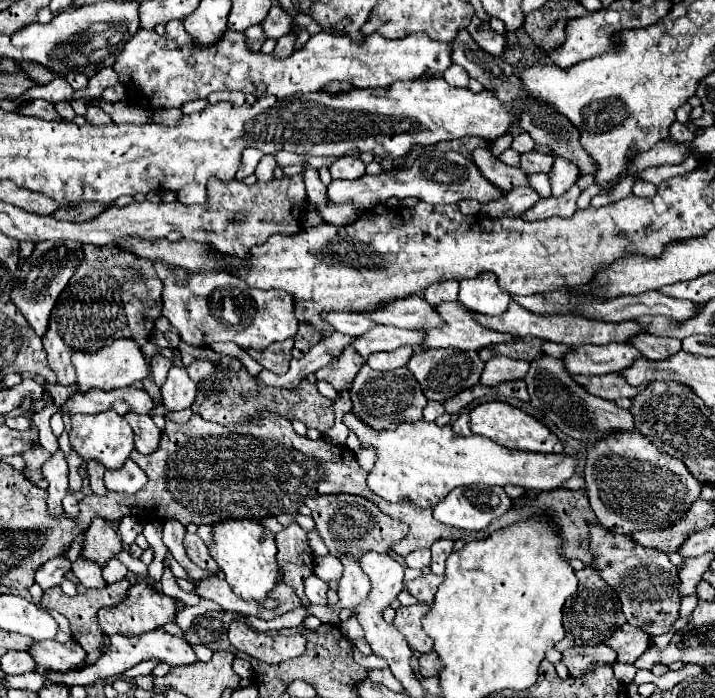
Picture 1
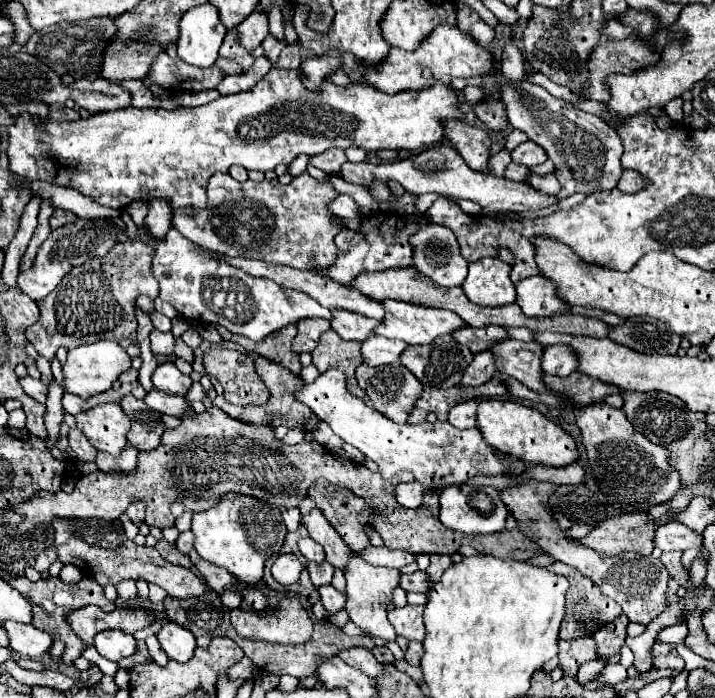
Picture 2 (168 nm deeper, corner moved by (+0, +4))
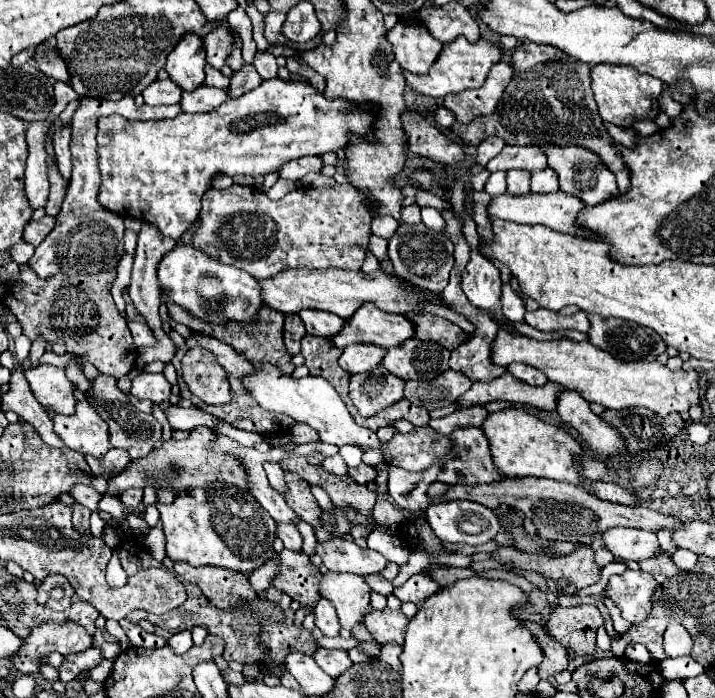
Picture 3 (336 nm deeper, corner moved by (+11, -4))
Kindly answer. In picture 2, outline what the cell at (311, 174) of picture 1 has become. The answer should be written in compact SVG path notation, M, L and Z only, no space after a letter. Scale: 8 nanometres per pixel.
M337 195L333 201L327 203L327 207L331 213L341 215L341 217L347 217L347 219L357 217L357 205L355 205L353 197L349 197L349 195Z

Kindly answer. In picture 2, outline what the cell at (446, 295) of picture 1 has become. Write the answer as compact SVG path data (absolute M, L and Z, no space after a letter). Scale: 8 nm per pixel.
M423 223L423 229L411 237L415 247L415 267L441 287L459 287L467 277L467 261L459 255L459 245L451 231L439 225Z

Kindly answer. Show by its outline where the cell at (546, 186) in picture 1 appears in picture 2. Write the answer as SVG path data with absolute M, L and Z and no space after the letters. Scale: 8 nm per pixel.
M509 163L507 171L505 171L505 177L511 181L525 181L529 175L531 175L529 167L523 167L519 163Z

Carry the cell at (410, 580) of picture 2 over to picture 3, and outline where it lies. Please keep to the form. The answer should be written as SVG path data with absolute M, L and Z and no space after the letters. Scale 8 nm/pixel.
M364 575L364 579L366 579L366 583L370 585L370 589L372 589L372 591L376 591L376 593L390 595L390 593L394 591L392 583L390 583L390 581L386 581L386 579L384 579L384 577L380 577L380 575Z

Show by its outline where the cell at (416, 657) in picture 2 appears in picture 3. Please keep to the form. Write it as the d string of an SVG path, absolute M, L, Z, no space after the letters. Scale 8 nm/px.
M386 643L386 645L382 645L378 659L386 661L394 669L400 669L400 659L398 659L400 653L402 653L402 645L398 645L398 643Z

